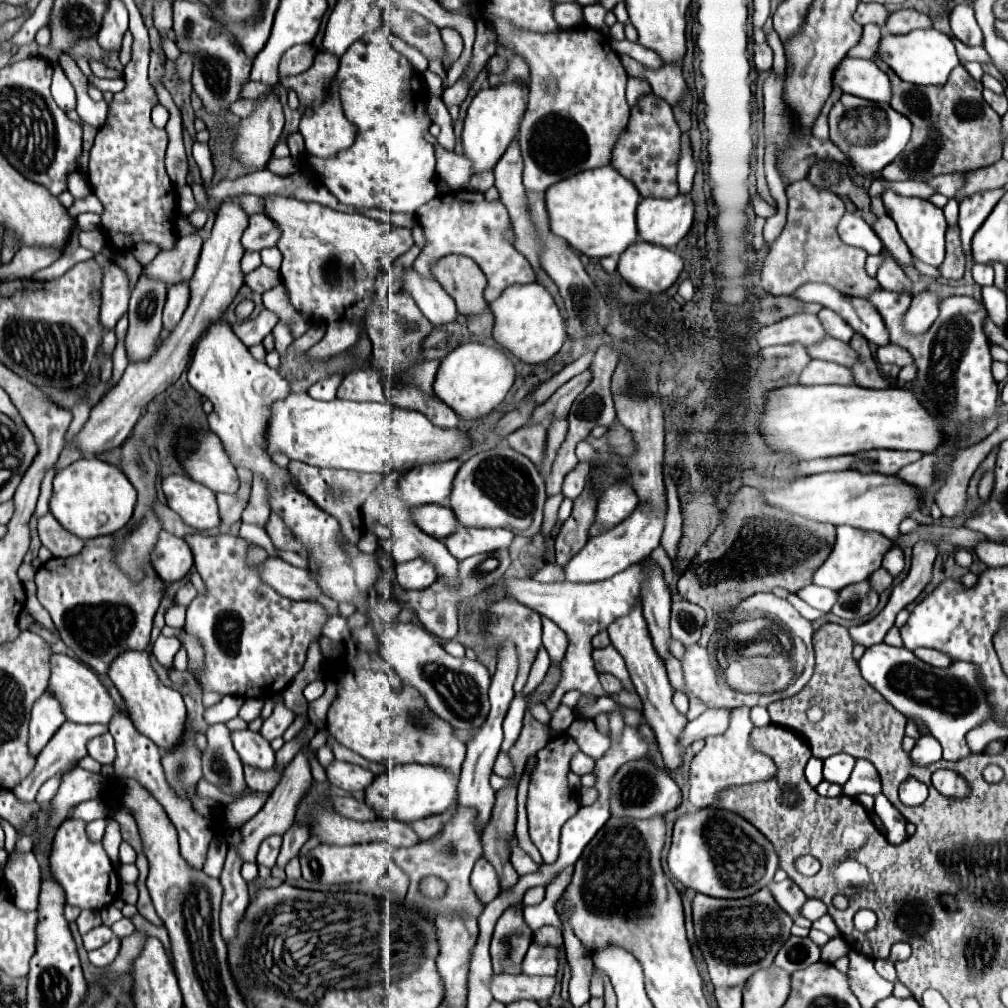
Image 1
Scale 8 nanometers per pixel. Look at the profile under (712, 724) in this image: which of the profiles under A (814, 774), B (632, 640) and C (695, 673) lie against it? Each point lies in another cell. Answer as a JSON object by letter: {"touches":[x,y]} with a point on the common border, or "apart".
{"A":"apart","B":{"touches":[680,736]},"C":{"touches":[720,708]}}

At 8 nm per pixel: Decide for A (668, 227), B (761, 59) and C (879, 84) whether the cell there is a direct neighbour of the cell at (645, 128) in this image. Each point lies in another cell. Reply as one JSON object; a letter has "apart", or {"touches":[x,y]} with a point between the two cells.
{"A":{"touches":[659,197]},"B":"apart","C":"apart"}

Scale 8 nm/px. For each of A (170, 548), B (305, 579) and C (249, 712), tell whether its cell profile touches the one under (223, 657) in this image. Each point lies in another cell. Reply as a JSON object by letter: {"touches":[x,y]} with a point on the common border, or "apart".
{"A":{"touches":[191,551]},"B":{"touches":[275,589]},"C":{"touches":[255,698]}}

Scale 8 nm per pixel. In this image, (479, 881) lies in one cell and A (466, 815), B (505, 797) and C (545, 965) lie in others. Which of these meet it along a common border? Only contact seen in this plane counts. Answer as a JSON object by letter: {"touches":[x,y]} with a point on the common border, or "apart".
{"A":{"touches":[471,885]},"B":{"touches":[495,871]},"C":"apart"}

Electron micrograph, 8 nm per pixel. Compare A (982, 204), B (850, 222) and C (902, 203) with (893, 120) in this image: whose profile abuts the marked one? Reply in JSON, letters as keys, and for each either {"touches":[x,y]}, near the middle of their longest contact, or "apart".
{"A":"apart","B":"apart","C":"apart"}

